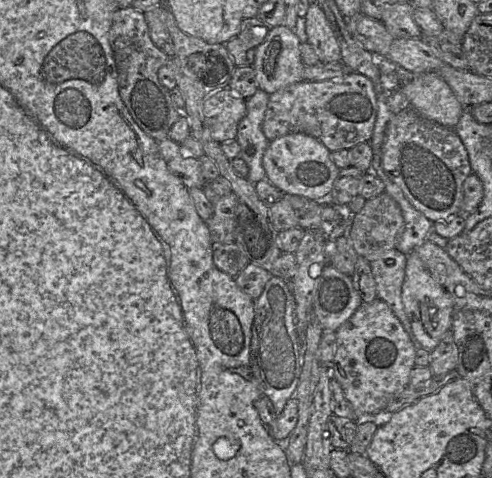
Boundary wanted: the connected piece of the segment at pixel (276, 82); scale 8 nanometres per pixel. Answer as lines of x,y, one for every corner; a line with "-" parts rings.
284,25
272,27
265,40
255,48
255,70
258,89
269,95
303,80
304,63
301,42

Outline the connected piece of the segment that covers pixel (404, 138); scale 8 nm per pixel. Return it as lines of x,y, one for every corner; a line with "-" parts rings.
408,106
389,121
381,158
388,178
428,220
446,221
461,213
463,183
472,170
467,151
454,128
430,121

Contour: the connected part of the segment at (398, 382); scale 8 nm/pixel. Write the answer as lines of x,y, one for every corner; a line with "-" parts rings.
378,298
369,303
362,302
335,333
335,355
331,364
334,378
341,386
344,397
355,410
357,419
384,411
393,396
408,386
410,373
415,367
416,348
408,333
387,303

